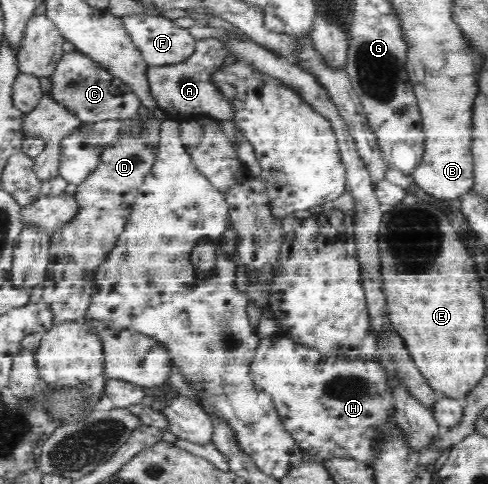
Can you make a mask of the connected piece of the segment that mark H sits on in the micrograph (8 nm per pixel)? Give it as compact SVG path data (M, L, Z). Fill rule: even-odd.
M275 334L265 336L265 338L259 337L253 361L249 364L249 376L251 377L251 381L253 381L254 389L257 390L258 393L265 393L266 396L269 396L270 404L273 405L274 412L279 415L285 430L289 431L289 434L292 435L303 450L320 458L322 462L331 459L353 459L355 462L359 462L366 467L371 468L372 464L382 453L382 446L392 439L392 432L397 430L395 417L396 398L394 398L394 390L392 390L392 386L390 386L391 379L388 371L379 363L377 357L372 357L371 359L360 357L355 358L355 360L337 358L337 356L333 356L333 354L328 354L327 352L321 353L315 346L295 342L293 339L283 334Z

